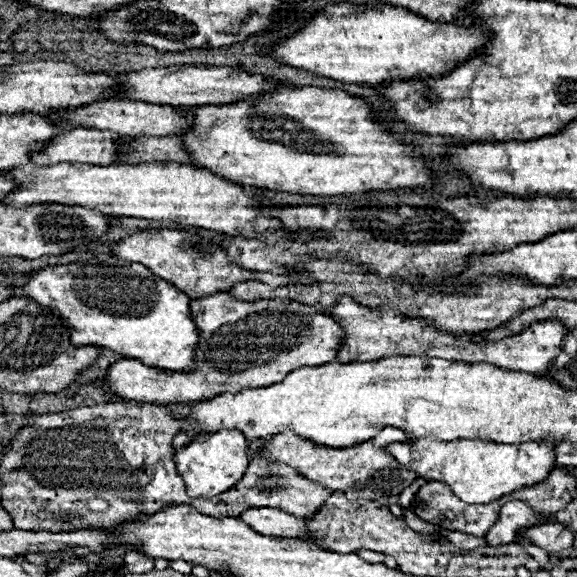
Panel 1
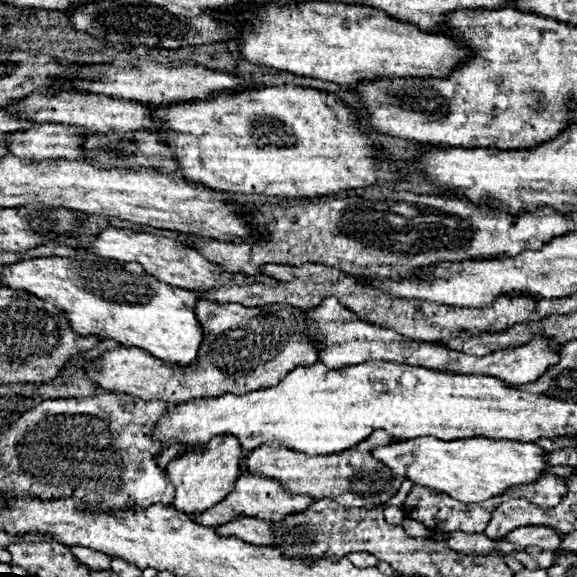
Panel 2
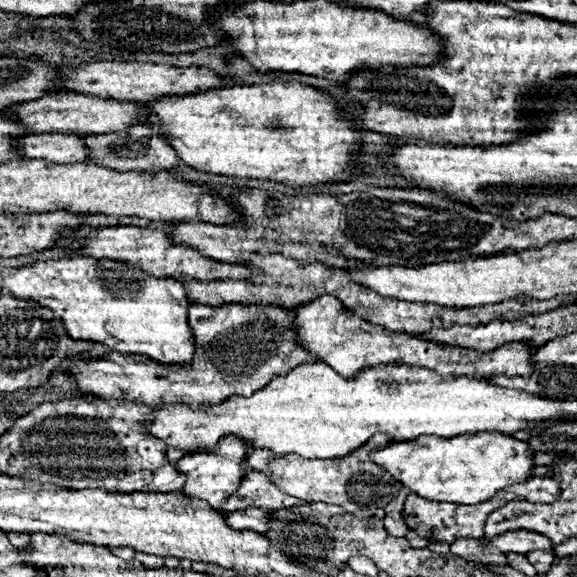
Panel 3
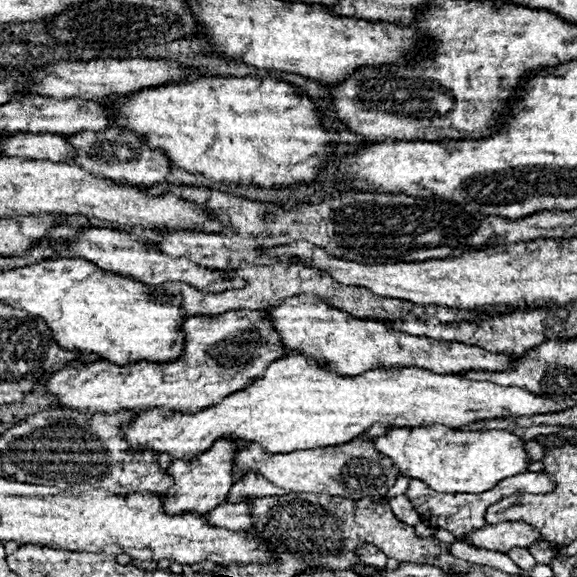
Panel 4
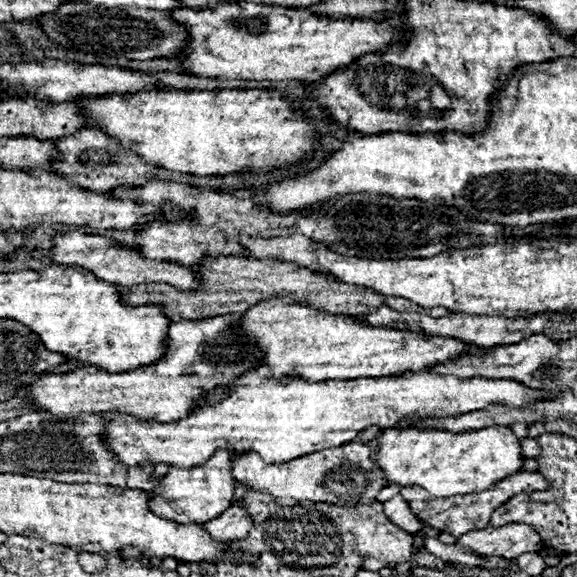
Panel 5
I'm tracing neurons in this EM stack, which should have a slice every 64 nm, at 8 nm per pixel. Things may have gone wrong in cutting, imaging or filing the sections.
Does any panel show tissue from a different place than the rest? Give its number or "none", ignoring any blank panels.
none

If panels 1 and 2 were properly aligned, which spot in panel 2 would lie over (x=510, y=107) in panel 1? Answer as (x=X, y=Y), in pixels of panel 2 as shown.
(x=514, y=117)

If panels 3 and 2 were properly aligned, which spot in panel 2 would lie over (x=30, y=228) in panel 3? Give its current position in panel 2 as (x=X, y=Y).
(x=7, y=225)

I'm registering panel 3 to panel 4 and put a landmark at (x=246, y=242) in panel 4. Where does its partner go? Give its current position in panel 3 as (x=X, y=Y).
(x=247, y=230)

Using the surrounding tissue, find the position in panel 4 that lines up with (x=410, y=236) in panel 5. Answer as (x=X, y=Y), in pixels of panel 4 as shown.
(x=403, y=237)

